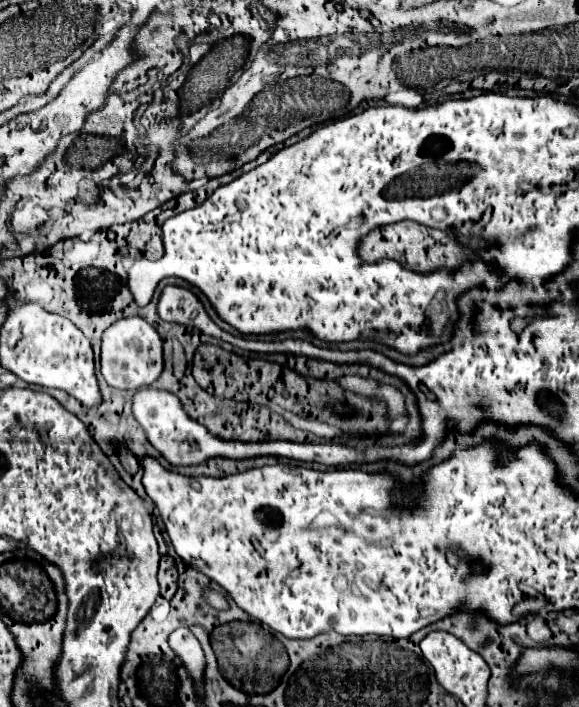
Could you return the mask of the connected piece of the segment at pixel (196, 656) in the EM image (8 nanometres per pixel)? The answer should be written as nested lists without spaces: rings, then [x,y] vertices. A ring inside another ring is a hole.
[[[186,627],[176,629],[170,637],[168,637],[168,645],[170,649],[176,653],[176,657],[180,659],[180,663],[186,667],[186,671],[190,673],[190,677],[194,679],[194,687],[200,689],[204,687],[204,667],[206,667],[206,659],[202,653],[202,647],[198,643],[198,639]]]

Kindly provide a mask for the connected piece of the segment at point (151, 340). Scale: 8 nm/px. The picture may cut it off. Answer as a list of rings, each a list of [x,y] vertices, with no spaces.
[[[122,317],[102,335],[100,367],[108,385],[116,389],[140,389],[154,383],[162,371],[162,339],[158,331],[142,317]]]

